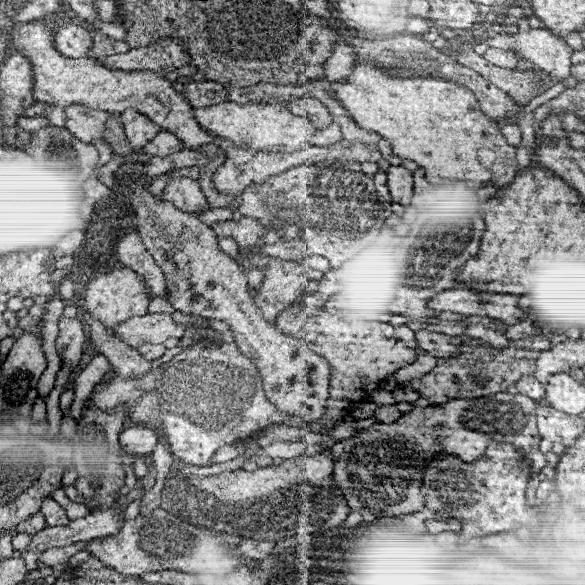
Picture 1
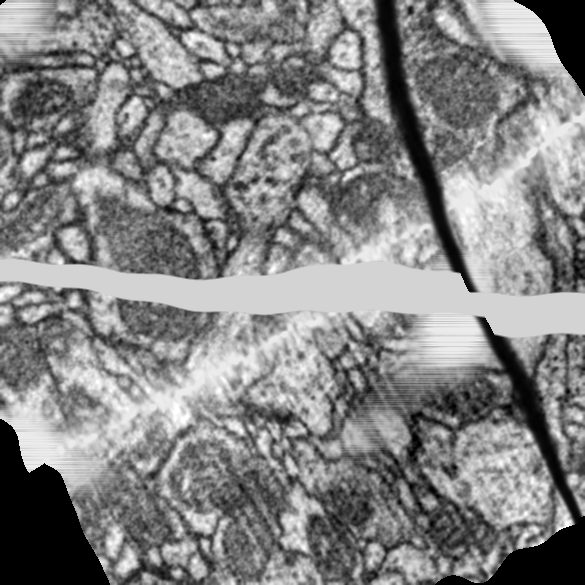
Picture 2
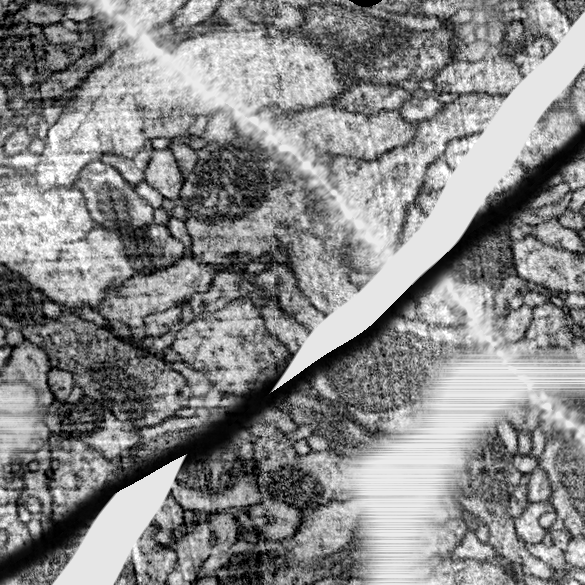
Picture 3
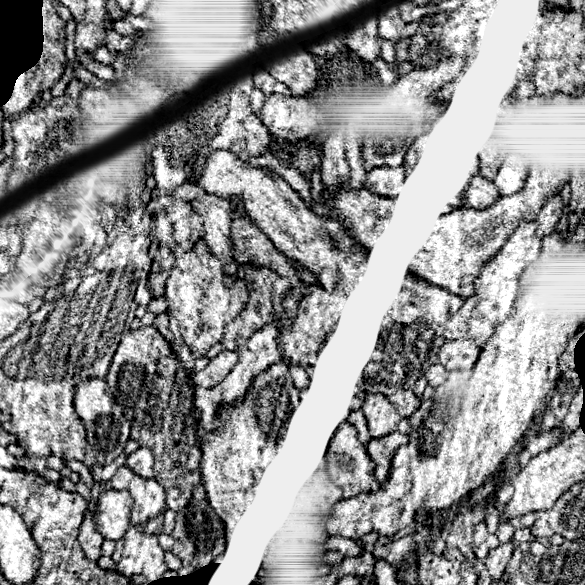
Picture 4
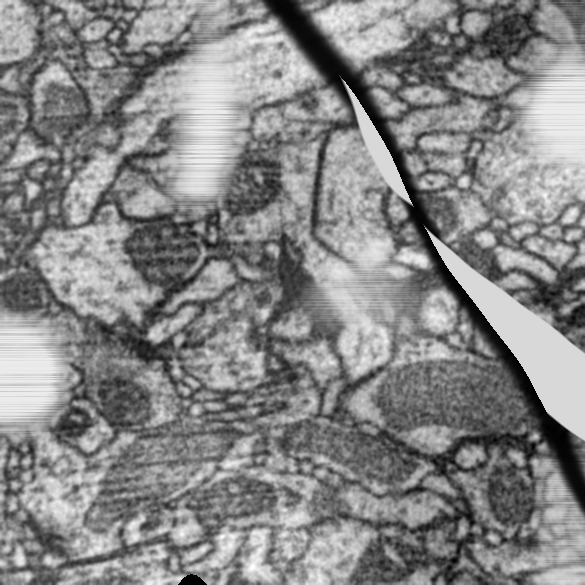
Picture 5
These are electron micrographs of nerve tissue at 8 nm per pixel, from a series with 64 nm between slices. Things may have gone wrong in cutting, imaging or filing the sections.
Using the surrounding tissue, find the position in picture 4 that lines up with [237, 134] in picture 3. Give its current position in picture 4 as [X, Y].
[434, 359]

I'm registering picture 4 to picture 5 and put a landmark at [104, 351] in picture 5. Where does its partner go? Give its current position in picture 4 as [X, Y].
[176, 429]

